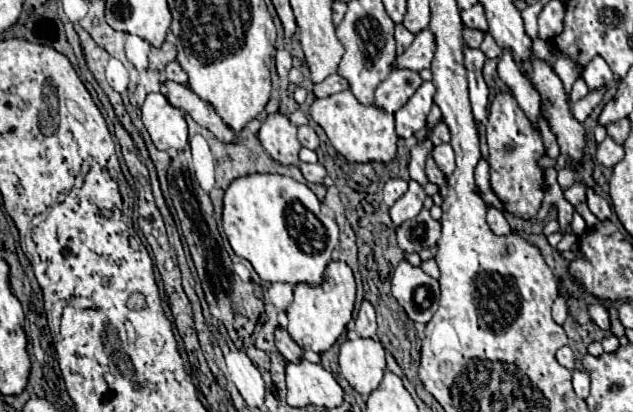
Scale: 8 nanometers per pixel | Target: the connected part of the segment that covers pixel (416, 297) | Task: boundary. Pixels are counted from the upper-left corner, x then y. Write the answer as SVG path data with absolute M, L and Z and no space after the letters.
M402 260L392 274L392 296L406 310L412 322L426 324L438 310L440 286L418 266Z

